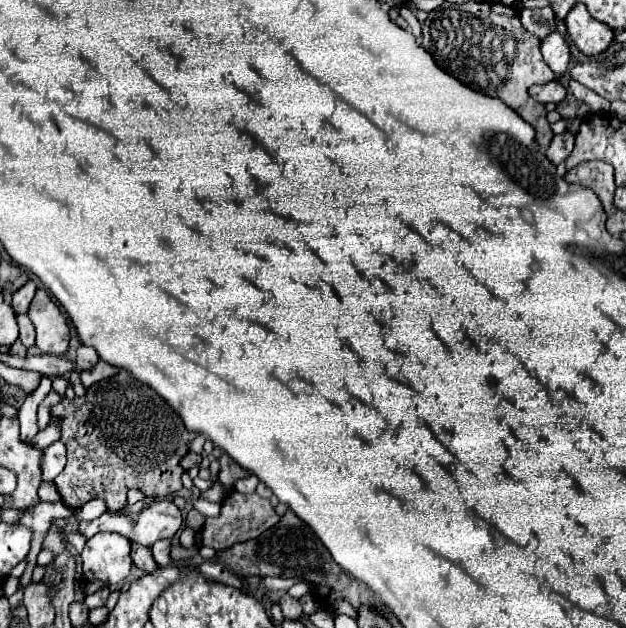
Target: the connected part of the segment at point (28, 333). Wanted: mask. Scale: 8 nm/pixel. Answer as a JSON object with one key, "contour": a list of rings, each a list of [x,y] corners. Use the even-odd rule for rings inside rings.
{"contour":[[[17,315],[17,323],[19,323],[19,331],[21,331],[21,335],[19,335],[21,343],[25,347],[33,347],[35,345],[35,327],[33,327],[29,315]]]}

